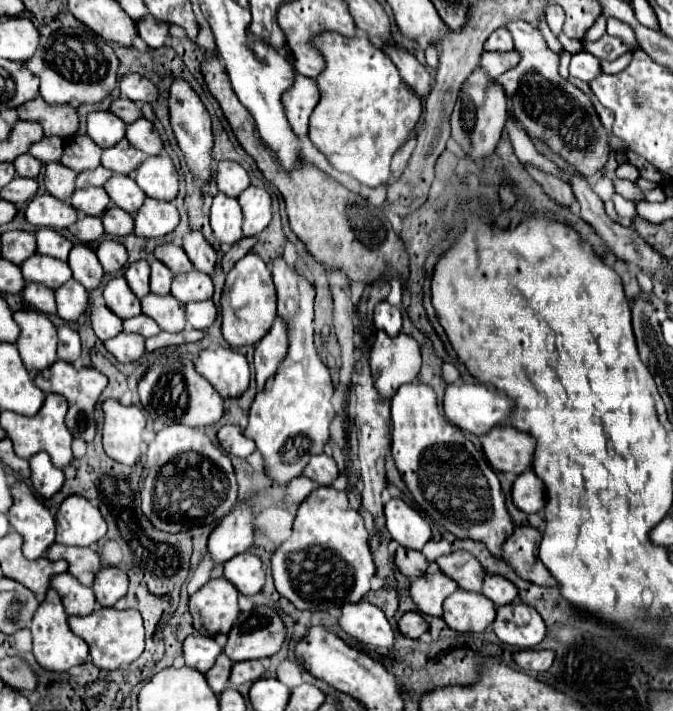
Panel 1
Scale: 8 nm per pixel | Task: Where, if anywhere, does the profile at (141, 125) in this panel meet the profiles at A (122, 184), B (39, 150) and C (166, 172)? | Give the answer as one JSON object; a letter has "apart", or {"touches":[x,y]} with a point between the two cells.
{"A":"apart","B":"apart","C":{"touches":[155,154]}}

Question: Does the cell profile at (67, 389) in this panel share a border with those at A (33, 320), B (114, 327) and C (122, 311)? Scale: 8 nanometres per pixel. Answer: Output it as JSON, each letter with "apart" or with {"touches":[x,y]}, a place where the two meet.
{"A":{"touches":[46,368]},"B":"apart","C":"apart"}

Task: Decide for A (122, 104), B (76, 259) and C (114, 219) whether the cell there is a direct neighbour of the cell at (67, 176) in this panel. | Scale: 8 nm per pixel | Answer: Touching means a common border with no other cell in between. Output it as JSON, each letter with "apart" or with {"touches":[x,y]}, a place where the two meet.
{"A":"apart","B":"apart","C":"apart"}

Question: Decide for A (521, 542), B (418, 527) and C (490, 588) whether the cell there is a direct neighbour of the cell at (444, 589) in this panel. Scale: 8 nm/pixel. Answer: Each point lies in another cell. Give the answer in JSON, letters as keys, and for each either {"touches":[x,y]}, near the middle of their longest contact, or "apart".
{"A":"apart","B":"apart","C":"apart"}

